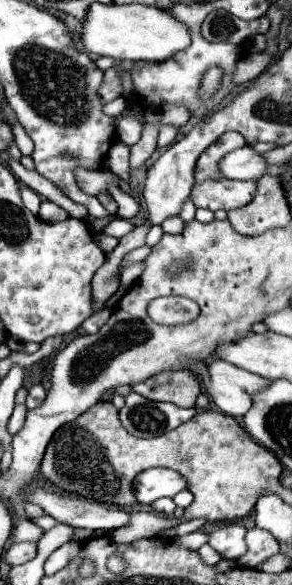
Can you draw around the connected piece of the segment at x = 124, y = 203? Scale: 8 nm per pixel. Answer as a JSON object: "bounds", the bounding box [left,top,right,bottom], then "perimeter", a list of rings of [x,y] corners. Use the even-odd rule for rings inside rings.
{"bounds":[109,185,139,219],"perimeter":[[[111,185],[111,187],[109,187],[109,193],[111,193],[111,197],[117,201],[117,205],[119,205],[119,211],[117,211],[119,217],[131,219],[131,217],[137,215],[139,205],[137,205],[137,201],[135,201],[133,195],[127,195],[127,193],[121,191],[117,185]]]}

